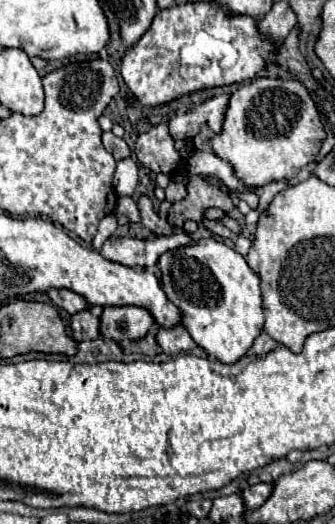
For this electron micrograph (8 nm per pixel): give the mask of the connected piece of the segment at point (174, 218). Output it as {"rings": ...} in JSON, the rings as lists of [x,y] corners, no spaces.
{"rings":[[[191,176],[187,184],[187,198],[181,202],[173,202],[167,214],[167,222],[173,226],[183,226],[185,220],[201,220],[205,208],[221,208],[223,212],[231,212],[235,206],[229,194],[221,192],[217,186],[203,180],[203,176]]]}

